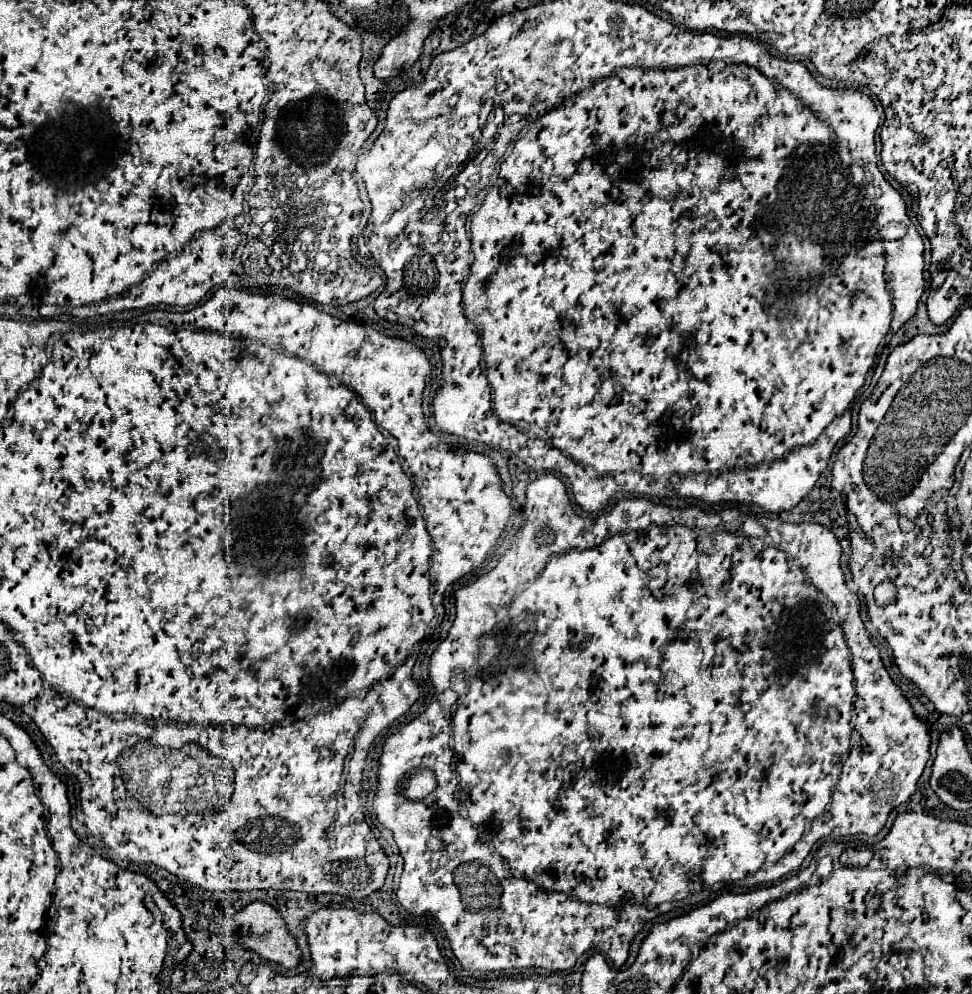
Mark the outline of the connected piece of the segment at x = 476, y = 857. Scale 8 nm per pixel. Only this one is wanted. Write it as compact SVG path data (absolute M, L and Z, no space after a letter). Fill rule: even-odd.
M542 475L526 487L522 529L519 528L517 534L503 541L502 545L497 545L496 542L492 555L484 561L482 567L472 572L473 581L456 591L456 619L448 631L448 637L432 653L428 665L428 675L434 687L434 697L430 705L414 721L410 721L386 739L382 755L378 759L378 791L374 795L374 811L378 815L378 821L392 831L396 845L400 847L400 855L404 857L404 871L396 891L398 901L412 915L432 915L444 927L450 939L450 947L462 967L472 971L506 971L524 967L566 971L572 969L576 959L590 949L606 953L616 965L616 969L620 969L628 961L630 943L642 931L644 923L662 913L662 909L650 907L656 907L666 901L682 901L692 893L700 893L702 889L712 887L714 883L744 879L748 875L754 875L760 867L765 868L762 881L774 883L784 873L790 873L800 867L802 855L792 851L794 843L796 844L800 837L799 841L806 841L806 847L812 847L828 835L840 837L866 833L874 837L884 827L890 811L900 803L908 801L910 795L916 791L916 783L930 759L930 735L926 725L918 719L900 687L894 685L888 671L884 669L878 649L868 639L868 611L874 603L868 603L866 607L866 599L860 595L856 583L852 581L852 571L848 567L850 557L843 557L843 547L831 529L826 529L820 523L784 523L776 518L772 518L774 521L768 523L771 518L758 514L758 521L766 528L766 536L771 536L764 537L764 541L758 537L726 533L720 529L686 529L684 525L695 528L697 519L692 519L691 524L690 517L687 520L684 517L678 519L678 523L682 525L654 525L646 523L652 519L650 507L646 519L644 499L622 499L612 507L612 511L604 513L600 519L584 519L572 511L574 509L568 499L566 485L556 475ZM816 591L824 593L836 607L828 601L816 601ZM496 641L502 641L502 651L508 655L508 661L522 661L522 665L514 671L506 667L504 671L492 675L492 661L496 661ZM508 865L530 881L514 877Z

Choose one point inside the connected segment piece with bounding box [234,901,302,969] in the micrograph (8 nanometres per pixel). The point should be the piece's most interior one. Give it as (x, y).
(263, 930)

